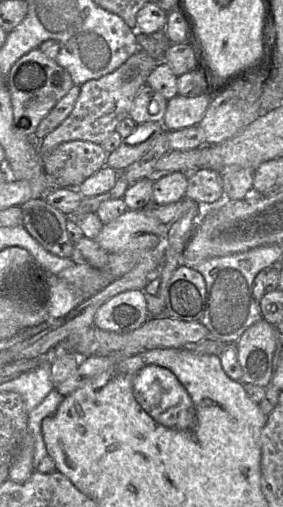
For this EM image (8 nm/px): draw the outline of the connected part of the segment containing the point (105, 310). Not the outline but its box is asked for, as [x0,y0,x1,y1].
[94,290,149,332]

